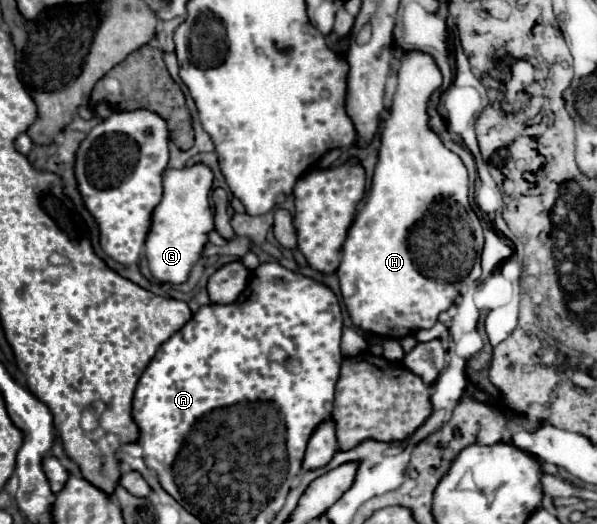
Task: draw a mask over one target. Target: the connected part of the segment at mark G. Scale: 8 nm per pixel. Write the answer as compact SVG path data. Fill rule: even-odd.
M195 163L191 167L183 169L167 169L163 175L163 199L161 203L153 209L151 217L151 229L147 235L145 243L145 253L149 261L149 269L155 279L161 283L183 283L193 267L193 263L201 257L203 247L207 243L207 235L213 231L213 211L209 205L209 193L213 191L213 171L203 165Z

